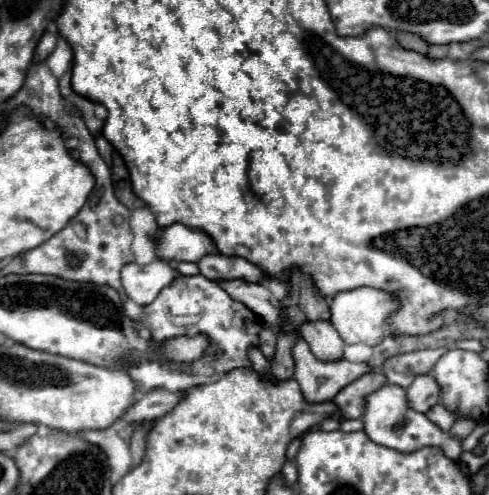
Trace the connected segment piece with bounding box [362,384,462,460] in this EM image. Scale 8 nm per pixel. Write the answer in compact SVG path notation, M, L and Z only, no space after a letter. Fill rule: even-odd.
M384 384L376 392L370 392L364 398L364 402L366 402L366 408L362 414L364 416L362 418L364 432L376 444L382 444L382 446L388 446L388 448L394 448L400 452L412 452L412 450L418 450L422 446L438 446L448 458L453 460L458 460L462 454L462 440L436 428L436 424L432 424L426 414L410 408L404 388L400 388L396 384Z

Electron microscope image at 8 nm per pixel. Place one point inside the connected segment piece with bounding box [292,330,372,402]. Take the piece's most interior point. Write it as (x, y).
(319, 381)

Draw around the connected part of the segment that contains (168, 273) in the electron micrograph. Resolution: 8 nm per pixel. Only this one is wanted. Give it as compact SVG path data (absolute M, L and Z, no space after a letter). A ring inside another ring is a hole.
M154 260L150 264L126 264L122 268L122 286L130 300L140 306L150 304L158 292L170 286L180 272L174 270L166 260Z

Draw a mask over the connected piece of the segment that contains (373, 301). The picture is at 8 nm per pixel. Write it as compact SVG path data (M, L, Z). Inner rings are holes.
M354 288L338 292L330 304L330 324L336 328L340 338L348 344L378 344L386 334L386 318L400 308L400 298L394 292L384 292L378 288Z

